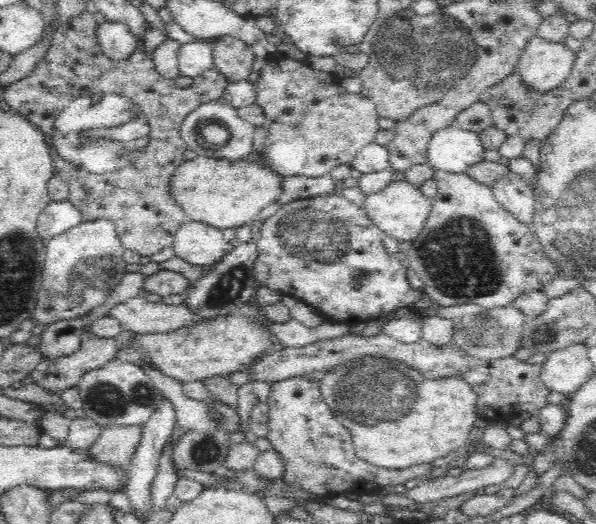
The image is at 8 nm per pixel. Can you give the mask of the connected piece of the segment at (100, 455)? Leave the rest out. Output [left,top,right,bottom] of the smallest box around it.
[89,423,142,463]

